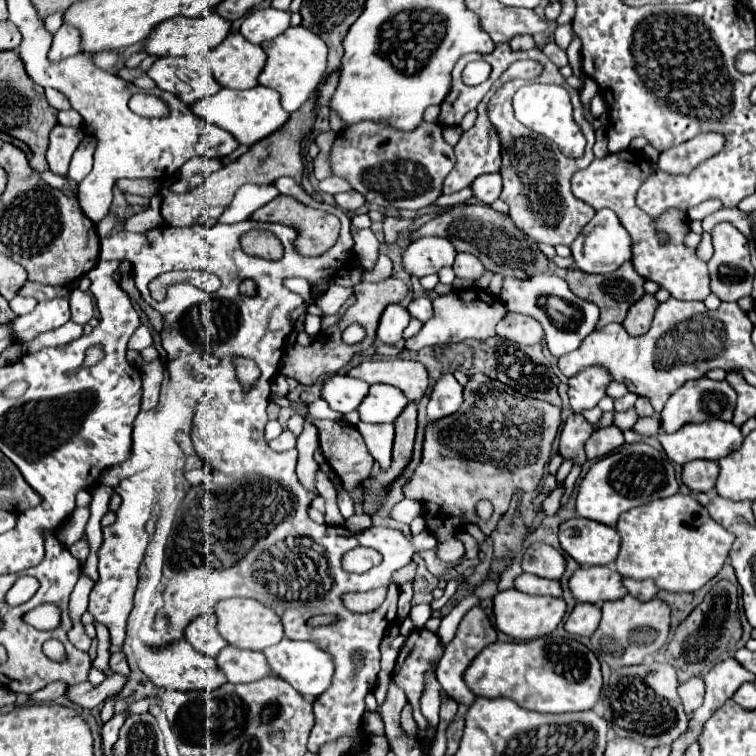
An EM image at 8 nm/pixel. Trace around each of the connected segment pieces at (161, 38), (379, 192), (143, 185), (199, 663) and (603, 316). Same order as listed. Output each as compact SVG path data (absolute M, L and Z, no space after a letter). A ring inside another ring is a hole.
M206 11L198 19L170 19L170 23L160 23L158 27L154 27L154 31L150 33L150 39L146 39L144 51L158 57L164 57L164 55L180 57L180 55L202 53L202 51L218 47L226 39L230 29L232 29L232 23L220 17L216 11Z
M362 121L342 129L330 149L330 169L378 207L424 209L442 195L442 181L454 168L454 148L442 139L438 123L422 121L414 131L398 131L388 123Z
M316 93L310 97L308 103L304 103L304 107L296 113L290 115L288 123L278 129L274 135L258 141L256 145L252 145L248 149L248 153L244 153L242 157L238 157L236 161L232 161L226 167L220 167L216 173L208 175L206 181L200 187L188 189L186 193L172 193L170 189L162 189L162 181L156 179L120 179L118 187L120 191L128 191L134 195L142 195L142 197L154 197L160 195L162 197L162 219L166 225L172 227L186 227L190 223L196 221L196 217L204 215L208 209L216 207L216 205L230 205L230 201L234 199L234 193L244 185L244 183L256 183L256 185L270 185L274 183L278 177L292 177L296 183L302 181L302 153L300 153L300 139L312 129L314 125L314 101L316 101Z
M184 639L160 649L144 647L138 665L156 687L162 687L166 691L214 691L228 681L214 659L202 655L200 651L194 651L194 647L190 647L190 643Z
M630 261L624 263L618 271L610 273L610 275L588 275L588 273L578 271L578 269L566 269L562 273L562 279L568 281L574 295L598 305L598 309L600 309L600 329L606 327L608 323L622 323L628 309L644 295L644 287L642 287L644 279L634 271Z

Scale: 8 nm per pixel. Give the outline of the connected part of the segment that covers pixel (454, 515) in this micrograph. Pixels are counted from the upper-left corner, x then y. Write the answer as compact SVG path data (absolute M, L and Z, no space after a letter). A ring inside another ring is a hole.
M476 373L464 387L464 403L460 411L426 427L422 463L414 471L410 483L404 487L404 493L410 499L418 499L426 507L426 525L438 539L436 551L442 561L456 563L464 557L464 545L456 539L456 533L464 523L476 523L484 535L490 535L498 519L508 511L510 497L516 493L516 489L536 491L544 473L544 465L550 457L552 443L560 429L560 421L560 407L524 397L512 387ZM482 499L488 499L494 507L494 513L488 521L482 521L476 515L476 503Z

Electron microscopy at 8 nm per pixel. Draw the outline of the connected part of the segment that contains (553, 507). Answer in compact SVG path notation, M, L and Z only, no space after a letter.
M556 487L556 491L542 501L542 511L544 511L544 515L554 515L554 513L558 511L558 507L560 507L560 497L562 497L562 495L564 495L564 487L562 487L562 489Z

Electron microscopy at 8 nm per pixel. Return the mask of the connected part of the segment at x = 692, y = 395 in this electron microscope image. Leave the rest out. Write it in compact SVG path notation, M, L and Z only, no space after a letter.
M702 377L698 381L684 383L678 391L674 391L674 395L670 395L666 407L662 409L660 423L662 423L662 429L666 433L674 433L686 423L700 423L706 419L730 421L734 407L736 407L736 393L726 381L712 381L708 377Z

